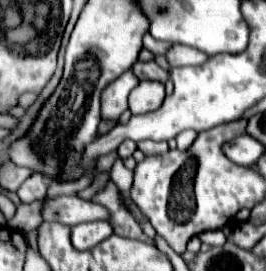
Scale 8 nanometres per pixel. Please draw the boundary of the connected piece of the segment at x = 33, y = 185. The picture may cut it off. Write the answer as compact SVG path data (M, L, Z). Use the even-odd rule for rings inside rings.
M31 174L17 190L17 196L25 204L41 200L45 194L47 194L47 180L41 174Z

